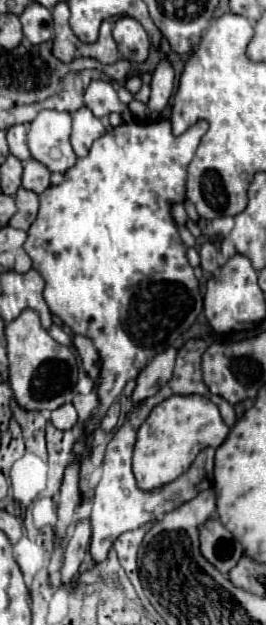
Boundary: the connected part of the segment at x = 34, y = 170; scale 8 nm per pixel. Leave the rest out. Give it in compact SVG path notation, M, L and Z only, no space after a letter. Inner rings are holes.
M30 160L24 168L24 176L22 176L22 188L32 190L36 194L42 194L46 188L50 186L50 170L46 166L42 166L36 160Z

